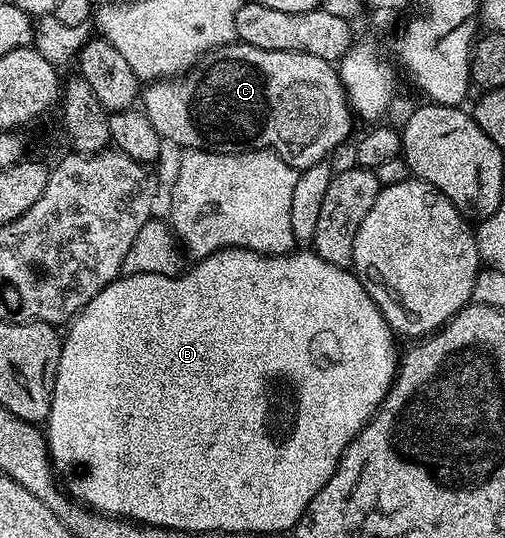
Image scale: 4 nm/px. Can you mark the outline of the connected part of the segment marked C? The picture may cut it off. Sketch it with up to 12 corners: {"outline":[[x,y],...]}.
{"outline":[[235,42],[147,83],[179,149],[323,163],[356,125],[331,61]]}

